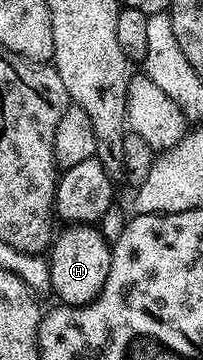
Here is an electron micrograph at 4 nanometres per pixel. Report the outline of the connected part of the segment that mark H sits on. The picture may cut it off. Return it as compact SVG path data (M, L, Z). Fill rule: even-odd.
M74 225L59 238L56 237L49 247L51 254L50 293L56 294L58 301L65 306L84 306L99 295L105 280L109 276L111 247L108 239L98 234L92 225Z

